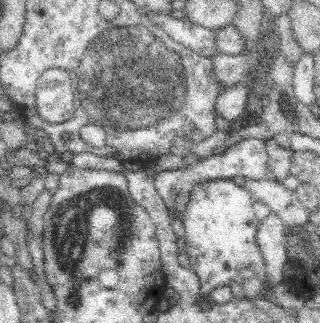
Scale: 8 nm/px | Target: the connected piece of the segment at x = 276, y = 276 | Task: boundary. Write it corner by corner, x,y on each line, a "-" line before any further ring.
274,212
259,222
257,226
257,242
261,246
261,255
265,256
267,263
267,283
275,286
284,279
282,275
283,264
289,262
285,256
285,223

